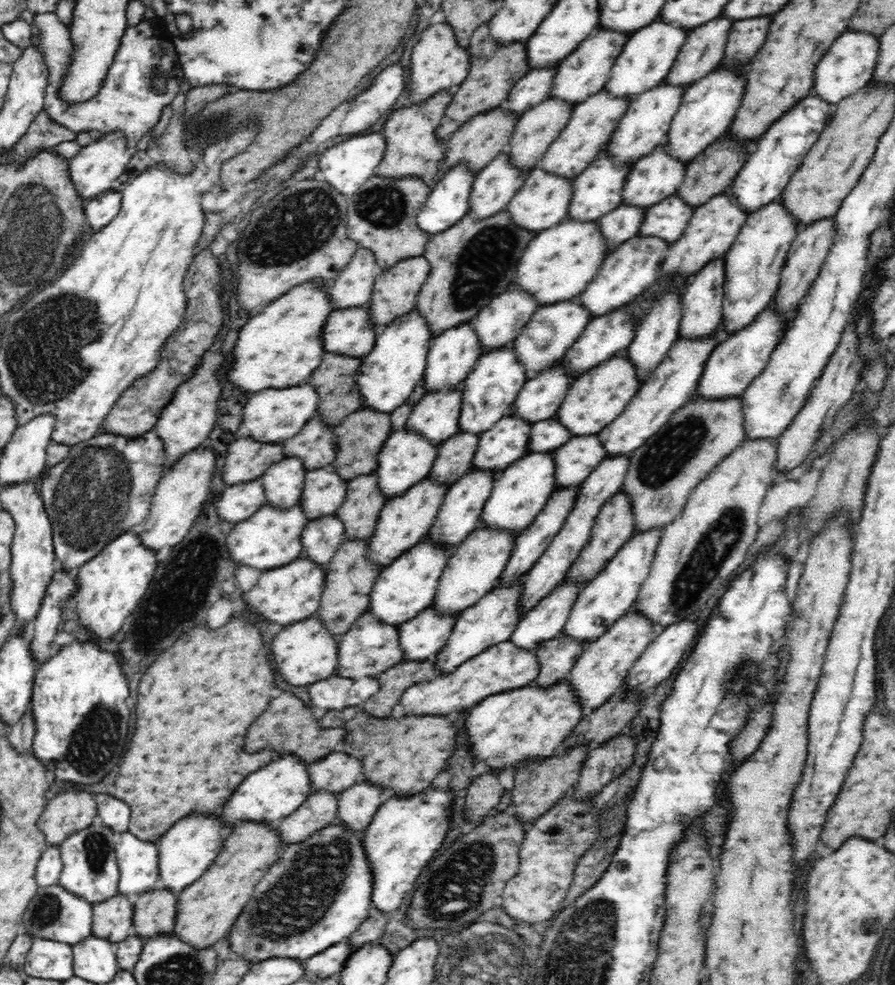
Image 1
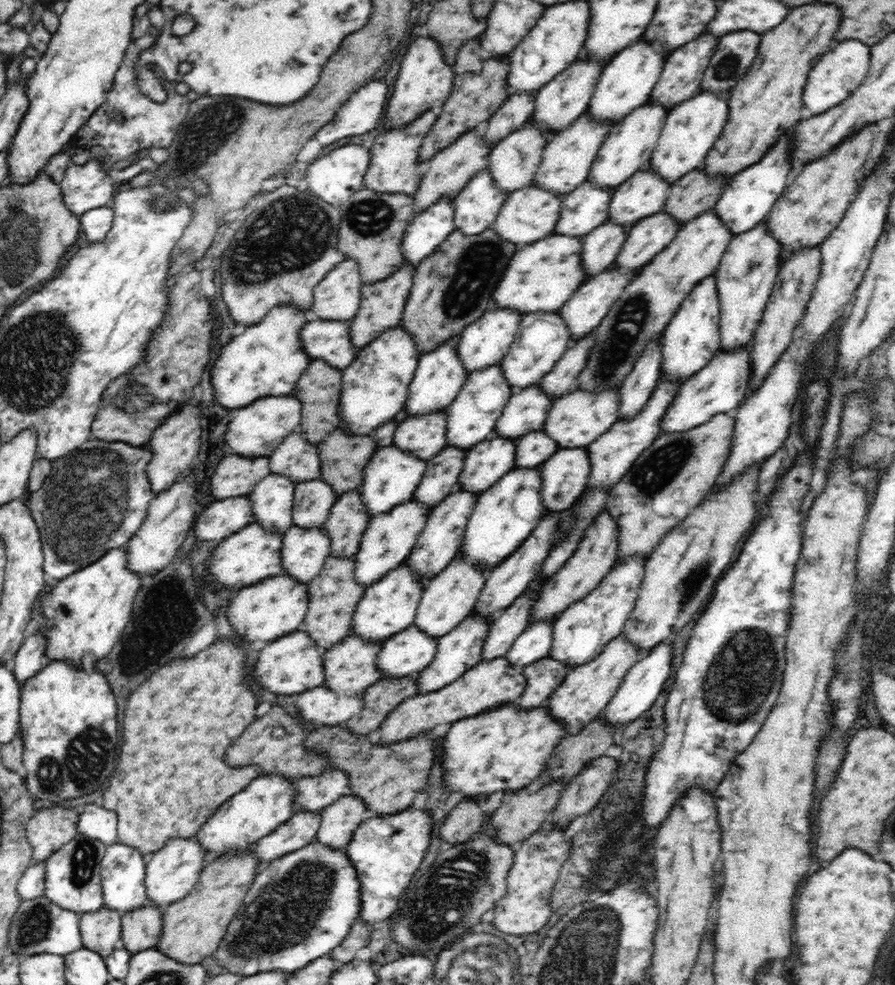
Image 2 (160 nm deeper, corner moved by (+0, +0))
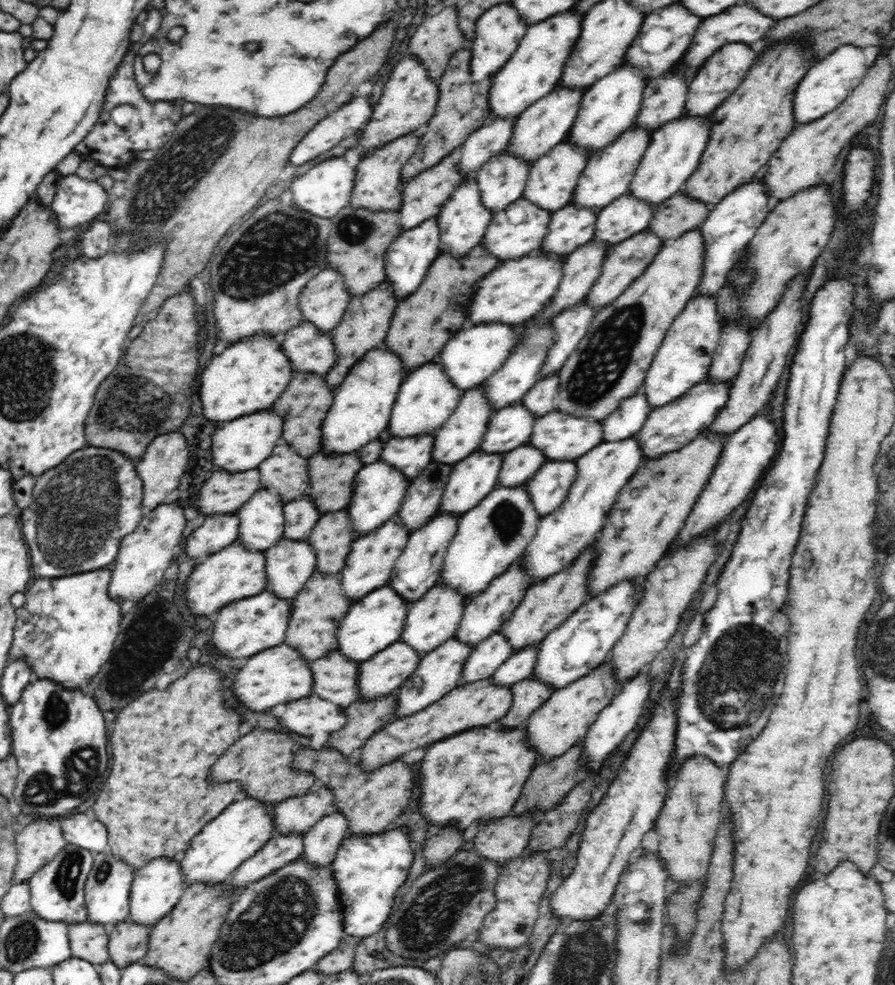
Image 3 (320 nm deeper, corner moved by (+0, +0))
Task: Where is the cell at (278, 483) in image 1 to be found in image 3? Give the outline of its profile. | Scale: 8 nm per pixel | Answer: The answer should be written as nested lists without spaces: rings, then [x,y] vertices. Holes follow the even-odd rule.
[[[260,488],[237,510],[239,529],[237,541],[249,550],[267,551],[283,538],[284,513],[279,492]]]

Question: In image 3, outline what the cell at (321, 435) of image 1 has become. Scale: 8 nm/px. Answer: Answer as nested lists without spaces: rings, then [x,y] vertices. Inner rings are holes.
[[[283,441],[276,444],[273,453],[265,458],[257,469],[261,473],[261,488],[273,488],[279,492],[280,500],[284,503],[296,500],[309,491],[308,461],[300,456],[291,446]]]

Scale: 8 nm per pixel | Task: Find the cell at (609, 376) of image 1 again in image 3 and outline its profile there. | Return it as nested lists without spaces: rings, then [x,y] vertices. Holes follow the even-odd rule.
[[[552,410],[535,420],[529,444],[542,451],[550,460],[576,460],[602,441],[602,425],[600,419],[578,418],[577,415],[566,414],[565,411]]]

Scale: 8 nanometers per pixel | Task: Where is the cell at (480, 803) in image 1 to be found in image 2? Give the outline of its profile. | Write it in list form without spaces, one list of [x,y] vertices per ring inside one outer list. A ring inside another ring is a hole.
[[[465,798],[458,803],[448,814],[444,824],[440,825],[439,838],[448,844],[470,840],[484,824],[484,813],[480,809],[480,800]]]

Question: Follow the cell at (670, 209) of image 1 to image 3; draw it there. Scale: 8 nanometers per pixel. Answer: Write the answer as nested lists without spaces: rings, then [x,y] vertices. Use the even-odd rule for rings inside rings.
[[[647,229],[640,232],[623,242],[612,245],[607,257],[604,259],[598,278],[594,281],[589,293],[585,296],[585,301],[595,310],[601,310],[608,306],[623,290],[634,282],[641,274],[644,274],[646,267],[654,260],[654,257],[660,252],[665,244],[658,235],[654,235],[654,231]]]

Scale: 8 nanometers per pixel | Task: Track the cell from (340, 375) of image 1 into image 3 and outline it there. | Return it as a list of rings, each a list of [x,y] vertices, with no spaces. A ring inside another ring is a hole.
[[[296,373],[290,379],[285,392],[273,402],[272,406],[272,409],[285,419],[282,441],[306,459],[321,450],[321,426],[333,403],[334,388],[328,388],[324,377],[312,373],[302,375]]]

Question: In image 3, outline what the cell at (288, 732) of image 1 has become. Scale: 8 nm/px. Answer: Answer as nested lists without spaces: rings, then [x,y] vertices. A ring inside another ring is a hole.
[[[252,730],[218,758],[212,766],[214,778],[218,778],[218,782],[241,782],[250,798],[258,798],[262,802],[277,804],[292,796],[302,796],[317,784],[317,778],[309,771],[297,770],[292,766],[290,748],[292,740],[288,736]]]

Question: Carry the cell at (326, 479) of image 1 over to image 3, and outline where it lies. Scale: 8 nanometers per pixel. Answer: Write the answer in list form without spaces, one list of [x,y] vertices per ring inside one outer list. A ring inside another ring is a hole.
[[[308,494],[283,504],[283,538],[307,540],[309,533],[322,516]]]

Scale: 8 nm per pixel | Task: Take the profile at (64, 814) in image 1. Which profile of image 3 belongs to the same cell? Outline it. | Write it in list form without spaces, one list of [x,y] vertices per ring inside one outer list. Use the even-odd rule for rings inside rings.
[[[57,818],[33,820],[19,830],[15,842],[18,856],[13,872],[14,885],[28,881],[68,846]]]

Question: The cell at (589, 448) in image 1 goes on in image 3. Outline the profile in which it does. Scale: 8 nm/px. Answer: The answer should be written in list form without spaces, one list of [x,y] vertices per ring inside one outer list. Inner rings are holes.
[[[547,460],[526,482],[529,498],[541,517],[554,512],[564,502],[576,473],[574,460]]]

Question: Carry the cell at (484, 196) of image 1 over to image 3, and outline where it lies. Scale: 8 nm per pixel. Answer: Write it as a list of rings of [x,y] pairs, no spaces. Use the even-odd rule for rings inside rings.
[[[476,178],[464,182],[442,205],[440,212],[436,215],[438,227],[441,228],[442,250],[440,253],[453,251],[453,254],[457,256],[468,254],[474,246],[482,243],[493,216],[491,210],[484,208],[482,204]]]

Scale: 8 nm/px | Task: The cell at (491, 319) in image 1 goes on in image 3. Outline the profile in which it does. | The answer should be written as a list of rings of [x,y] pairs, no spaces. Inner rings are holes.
[[[484,322],[466,325],[444,345],[437,360],[451,383],[464,392],[483,384],[486,379],[492,377],[510,356],[515,342],[515,329],[512,324]]]

